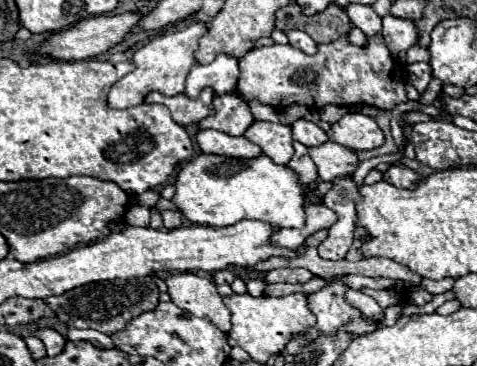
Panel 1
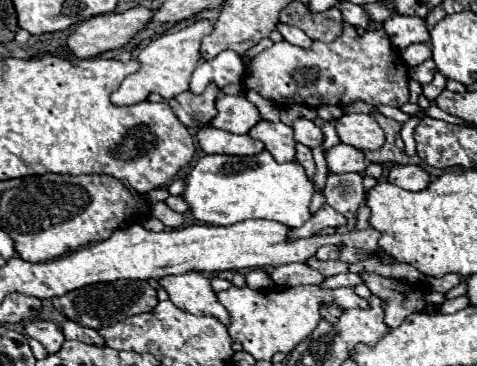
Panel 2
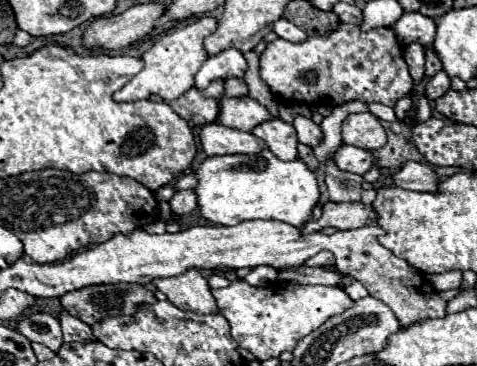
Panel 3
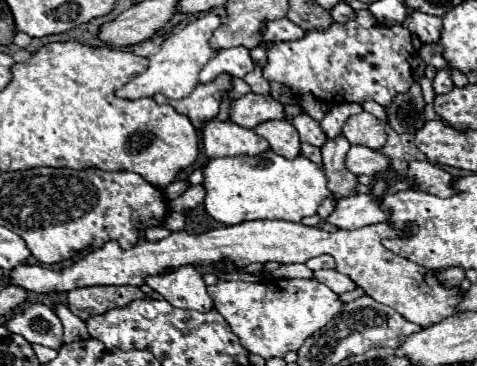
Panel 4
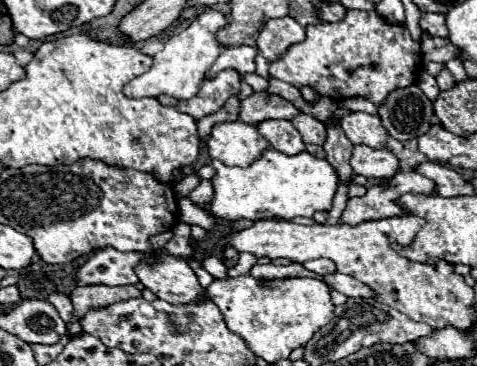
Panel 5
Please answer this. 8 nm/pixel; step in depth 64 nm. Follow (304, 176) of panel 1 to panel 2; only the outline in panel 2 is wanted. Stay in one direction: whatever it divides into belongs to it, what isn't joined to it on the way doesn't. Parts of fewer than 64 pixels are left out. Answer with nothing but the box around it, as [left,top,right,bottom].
[294,144,316,180]

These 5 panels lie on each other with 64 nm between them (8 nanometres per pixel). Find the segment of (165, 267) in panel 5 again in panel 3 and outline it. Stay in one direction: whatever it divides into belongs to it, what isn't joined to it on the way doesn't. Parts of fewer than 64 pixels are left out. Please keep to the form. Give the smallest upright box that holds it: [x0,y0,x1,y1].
[154,270,220,314]

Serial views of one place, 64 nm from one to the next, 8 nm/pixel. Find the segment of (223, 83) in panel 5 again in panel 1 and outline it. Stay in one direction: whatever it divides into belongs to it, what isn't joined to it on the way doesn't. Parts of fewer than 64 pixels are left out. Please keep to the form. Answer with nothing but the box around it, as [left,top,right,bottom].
[144,88,214,126]

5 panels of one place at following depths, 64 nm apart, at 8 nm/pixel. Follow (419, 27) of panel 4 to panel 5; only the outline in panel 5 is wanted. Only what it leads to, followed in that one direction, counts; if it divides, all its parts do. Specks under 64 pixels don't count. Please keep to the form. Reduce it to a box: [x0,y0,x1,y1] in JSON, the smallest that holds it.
[420,14,448,36]

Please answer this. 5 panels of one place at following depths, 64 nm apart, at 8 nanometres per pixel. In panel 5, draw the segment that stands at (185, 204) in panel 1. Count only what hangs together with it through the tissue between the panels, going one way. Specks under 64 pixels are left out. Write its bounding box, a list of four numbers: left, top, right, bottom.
[210,150,338,222]

